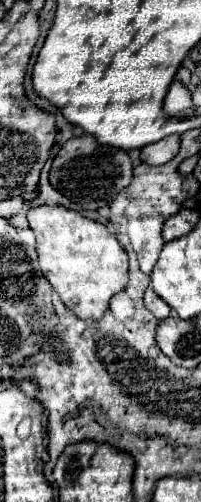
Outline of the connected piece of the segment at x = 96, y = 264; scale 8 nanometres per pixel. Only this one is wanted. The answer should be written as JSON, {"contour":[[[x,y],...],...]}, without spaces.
{"contour":[[[34,206],[28,210],[28,224],[36,236],[36,252],[40,270],[50,282],[50,286],[58,292],[60,300],[70,308],[78,318],[84,320],[98,320],[108,310],[108,300],[126,288],[128,282],[128,254],[120,246],[114,234],[108,232],[108,228],[96,220],[90,220],[82,216],[80,212],[68,210],[64,206]]]}

